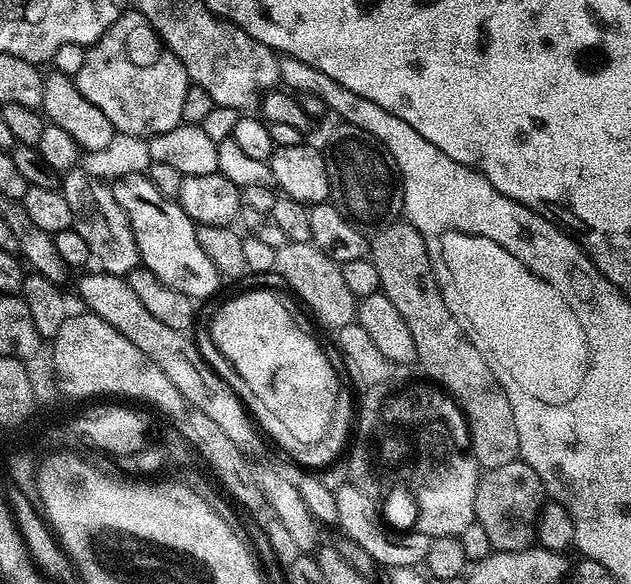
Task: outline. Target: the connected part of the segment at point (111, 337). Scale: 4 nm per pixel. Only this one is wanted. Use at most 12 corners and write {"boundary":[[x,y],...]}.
{"boundary":[[91,314],[51,337],[65,396],[184,399],[130,338]]}

